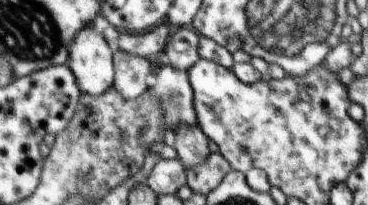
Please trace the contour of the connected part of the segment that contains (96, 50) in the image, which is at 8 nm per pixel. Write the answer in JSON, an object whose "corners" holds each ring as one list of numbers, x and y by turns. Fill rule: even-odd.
{"corners":[[93,22,85,25,70,42,67,63,77,79,82,94,98,97,114,84,113,52,109,47,109,43,107,43,107,39,102,34,97,33]]}

